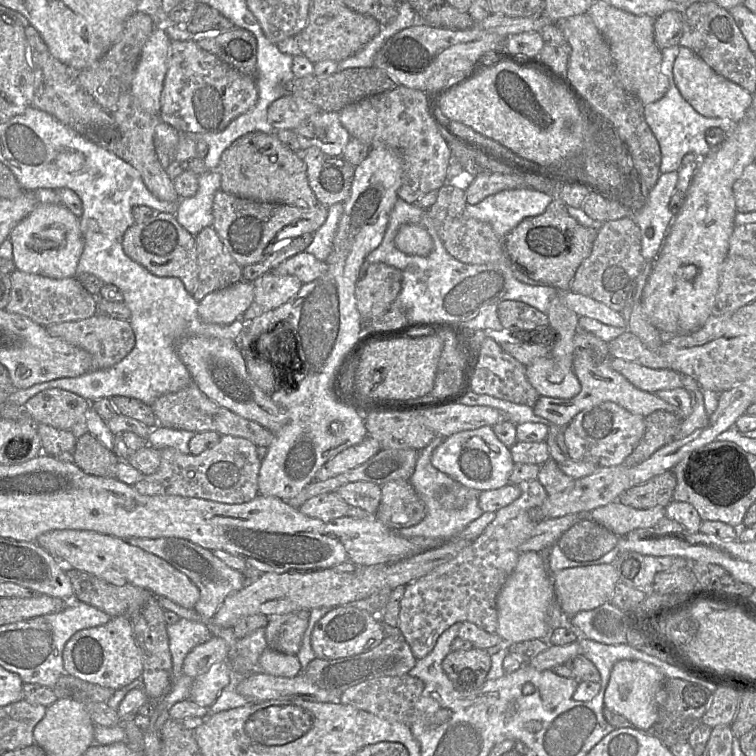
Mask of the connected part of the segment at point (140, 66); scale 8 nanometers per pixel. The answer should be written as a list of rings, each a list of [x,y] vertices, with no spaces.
[[[163,27],[154,28],[143,46],[132,81],[132,94],[139,105],[155,115],[161,109],[170,42],[171,39]]]

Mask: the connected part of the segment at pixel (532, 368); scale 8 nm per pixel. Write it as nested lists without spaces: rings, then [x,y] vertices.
[[[551,355],[537,358],[526,366],[526,376],[540,396],[570,399],[581,391],[568,359],[555,360]]]

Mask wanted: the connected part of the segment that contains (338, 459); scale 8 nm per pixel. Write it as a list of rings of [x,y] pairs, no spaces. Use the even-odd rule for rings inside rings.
[[[368,435],[359,444],[344,449],[327,461],[317,472],[315,480],[324,481],[353,469],[366,462],[379,450],[379,442]]]

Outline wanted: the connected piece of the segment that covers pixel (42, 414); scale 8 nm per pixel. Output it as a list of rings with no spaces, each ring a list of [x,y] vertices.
[[[60,388],[43,390],[32,396],[25,408],[38,424],[47,424],[61,430],[76,431],[83,426],[90,402]]]

